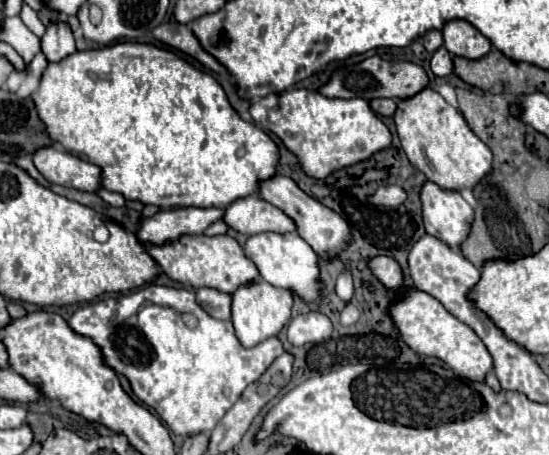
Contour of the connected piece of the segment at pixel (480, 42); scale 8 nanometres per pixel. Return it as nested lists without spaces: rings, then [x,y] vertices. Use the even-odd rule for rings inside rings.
[[[449,21],[443,29],[443,37],[449,53],[465,59],[481,59],[491,51],[491,41],[467,21]]]

